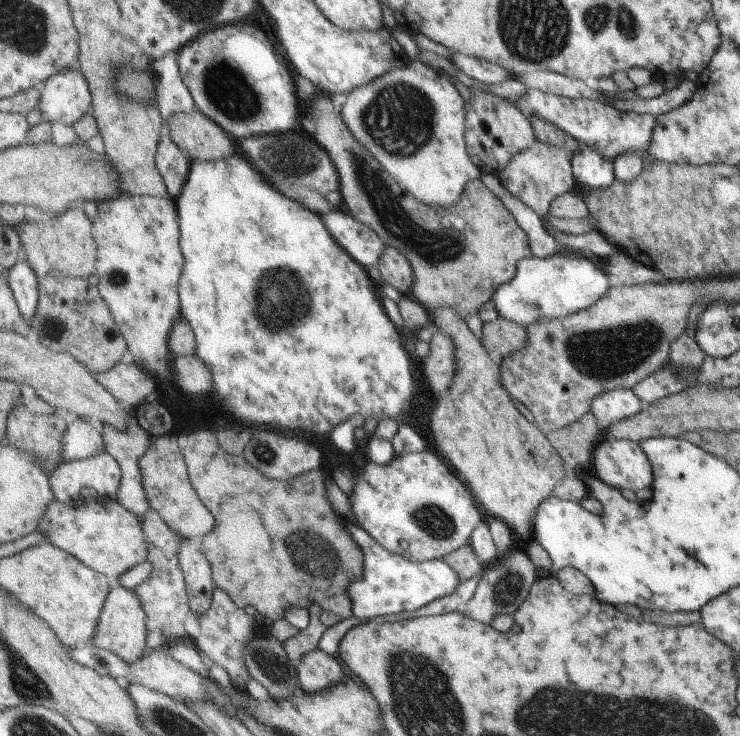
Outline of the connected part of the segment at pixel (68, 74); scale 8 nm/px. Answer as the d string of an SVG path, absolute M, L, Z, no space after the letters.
M79 65L54 75L43 84L40 111L43 121L72 126L92 113L91 84Z

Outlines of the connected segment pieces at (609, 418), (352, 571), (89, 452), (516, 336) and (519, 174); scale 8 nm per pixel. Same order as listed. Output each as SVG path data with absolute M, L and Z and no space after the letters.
M630 389L612 390L592 400L592 415L604 429L620 420L628 420L642 411L642 400Z
M188 432L184 440L195 487L200 496L208 500L208 508L212 508L212 512L216 512L218 516L218 528L203 537L201 546L213 566L216 588L226 591L240 608L254 606L260 615L270 617L274 621L285 618L290 607L308 608L310 600L314 600L322 609L330 610L332 614L348 617L350 600L347 596L347 586L363 577L363 554L359 546L346 534L341 524L344 520L336 514L325 497L324 472L314 469L302 473L299 477L281 480L276 482L278 490L270 488L268 492L266 474L254 468L246 456L232 456L222 450L221 442L214 432Z
M71 419L65 437L65 460L63 462L89 459L108 451L104 435L87 421Z
M500 316L485 322L481 331L484 348L498 359L503 359L531 343L528 342L528 332L525 332L523 326Z
M536 139L526 150L518 151L498 173L506 190L524 202L538 217L546 215L551 210L551 204L556 196L565 192L578 190L577 181L571 165L571 156L557 146L540 142Z

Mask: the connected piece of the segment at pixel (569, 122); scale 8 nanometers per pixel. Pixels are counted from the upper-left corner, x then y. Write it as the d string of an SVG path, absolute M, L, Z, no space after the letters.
M527 88L524 99L516 104L519 104L518 106L527 116L534 113L554 123L560 130L573 136L578 144L594 147L603 157L612 162L616 155L627 150L638 151L643 156L644 162L655 161L649 156L647 148L651 146L651 138L659 116L620 111L602 102L583 98L571 99L534 88Z

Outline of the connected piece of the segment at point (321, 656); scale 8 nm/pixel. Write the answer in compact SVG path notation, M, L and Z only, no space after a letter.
M319 648L304 654L298 666L301 690L306 694L332 688L334 684L346 680L346 674L338 662Z

